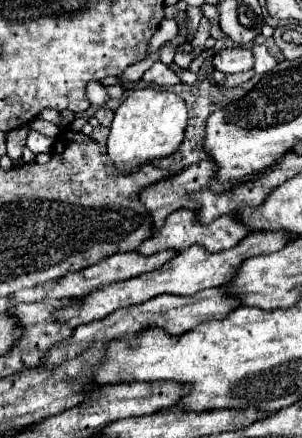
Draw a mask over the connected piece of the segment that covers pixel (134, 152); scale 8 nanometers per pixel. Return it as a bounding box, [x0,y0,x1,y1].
[106,87,188,175]

